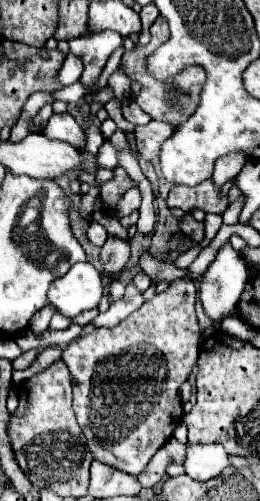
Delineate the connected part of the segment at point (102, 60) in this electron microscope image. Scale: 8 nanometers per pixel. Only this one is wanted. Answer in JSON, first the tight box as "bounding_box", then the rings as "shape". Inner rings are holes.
{"bounding_box":[69,32,123,88],"shape":[[[97,32],[97,34],[85,34],[81,38],[75,38],[69,42],[71,52],[81,56],[85,70],[79,78],[79,82],[85,88],[91,88],[97,84],[99,74],[103,72],[107,58],[115,48],[119,48],[123,38],[117,32]]]}

